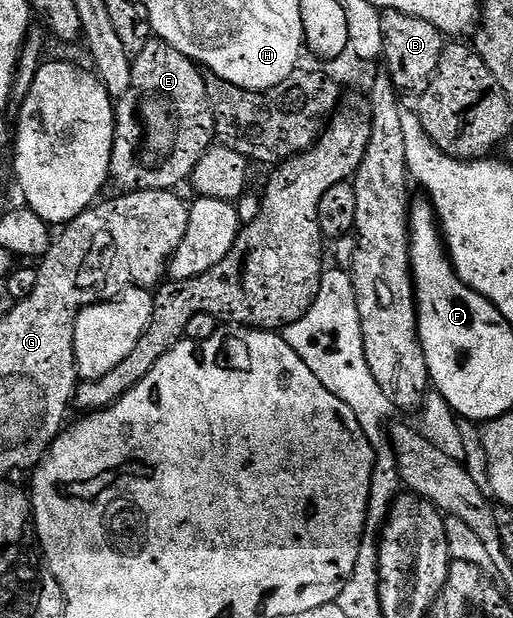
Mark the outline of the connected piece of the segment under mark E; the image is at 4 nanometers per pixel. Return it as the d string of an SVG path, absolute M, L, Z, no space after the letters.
M150 39L133 58L132 85L114 106L114 146L110 176L122 191L140 189L177 190L181 181L189 182L194 176L196 163L206 154L215 140L214 112L208 99L203 70L185 57L167 41Z

